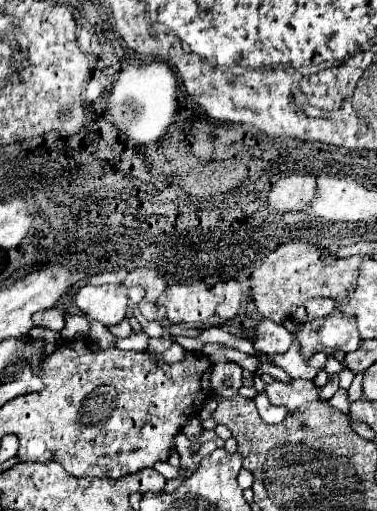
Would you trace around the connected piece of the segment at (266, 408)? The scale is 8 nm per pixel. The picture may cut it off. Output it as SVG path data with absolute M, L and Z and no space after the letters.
M264 392L256 394L254 402L256 402L256 408L258 408L260 418L262 418L266 424L280 424L280 422L284 420L284 416L286 416L286 408L272 406L272 404L270 404L270 400L266 398L266 394L264 394Z

